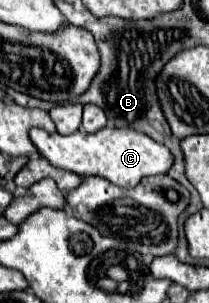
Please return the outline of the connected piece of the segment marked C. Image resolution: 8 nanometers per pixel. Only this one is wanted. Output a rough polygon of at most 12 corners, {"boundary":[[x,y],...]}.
{"boundary":[[32,128],[54,168],[134,188],[174,156],[130,128]]}

